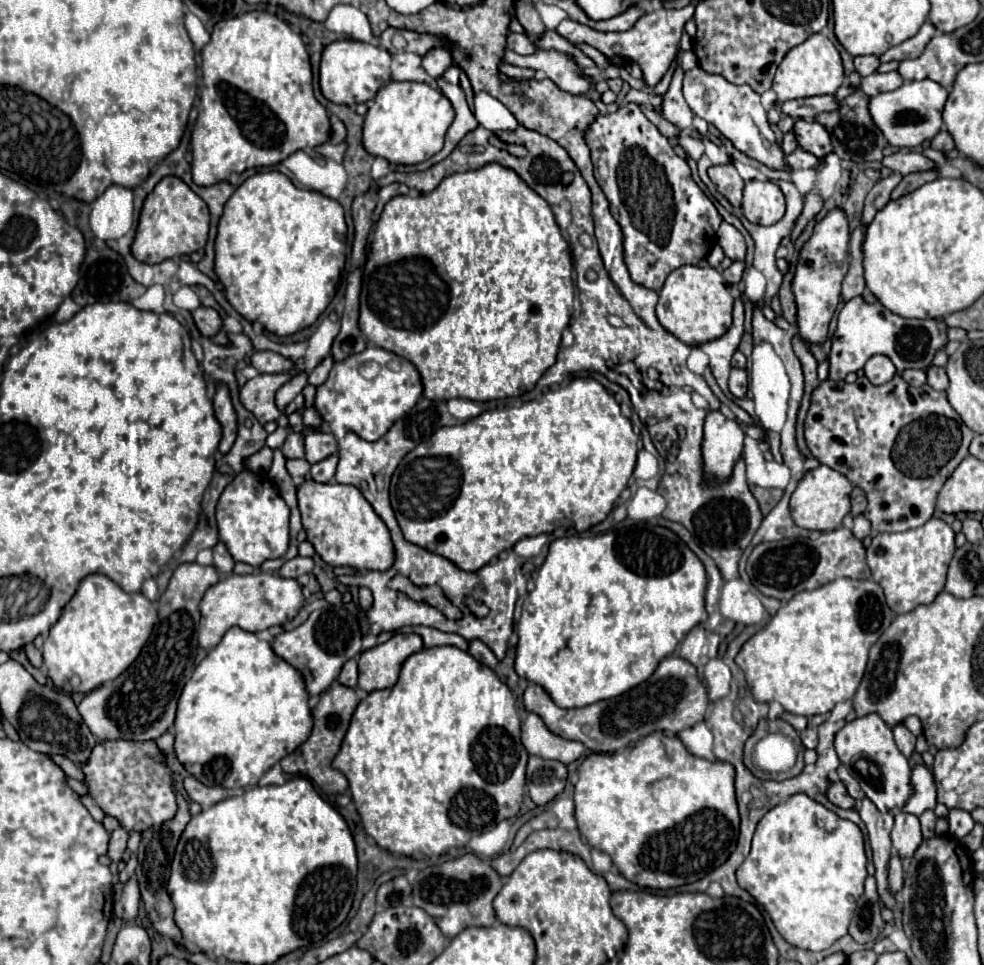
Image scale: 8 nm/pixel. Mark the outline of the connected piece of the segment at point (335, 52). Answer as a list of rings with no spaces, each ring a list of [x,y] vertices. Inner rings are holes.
[[[336,40],[322,52],[320,88],[334,104],[360,104],[376,96],[376,92],[390,82],[390,54],[380,46],[358,40]]]

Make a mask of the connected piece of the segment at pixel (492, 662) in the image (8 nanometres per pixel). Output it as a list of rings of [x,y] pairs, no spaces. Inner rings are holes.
[[[474,640],[474,642],[470,642],[470,650],[468,650],[476,660],[480,660],[482,664],[486,664],[488,668],[496,668],[498,666],[498,658],[494,656],[494,652],[484,644],[484,642],[480,642],[480,640]]]

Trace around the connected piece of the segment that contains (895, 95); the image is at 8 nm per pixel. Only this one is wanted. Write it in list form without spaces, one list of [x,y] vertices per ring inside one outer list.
[[[924,78],[924,80],[904,82],[900,88],[892,92],[882,92],[870,98],[868,110],[870,110],[874,124],[882,130],[882,134],[892,146],[914,148],[926,140],[932,140],[942,130],[944,126],[942,108],[946,100],[948,100],[948,90],[942,88],[938,82]]]

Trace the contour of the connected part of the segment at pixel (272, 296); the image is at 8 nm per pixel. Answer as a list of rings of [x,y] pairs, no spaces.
[[[276,170],[246,178],[224,204],[216,236],[214,270],[226,288],[228,302],[246,320],[260,322],[278,336],[288,336],[314,324],[336,294],[336,284],[346,264],[346,230],[344,208],[336,200],[314,190],[300,190]]]

